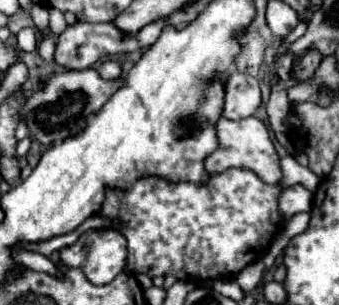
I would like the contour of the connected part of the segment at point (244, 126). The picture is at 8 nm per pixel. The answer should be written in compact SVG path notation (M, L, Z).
M223 117L217 123L217 137L219 137L219 151L215 151L215 155L209 155L207 163L205 163L205 167L211 175L219 175L219 173L235 167L235 169L253 171L265 183L281 181L283 173L281 173L281 165L279 165L279 155L269 137L269 129L257 117L247 117L241 121L231 121L231 119Z

